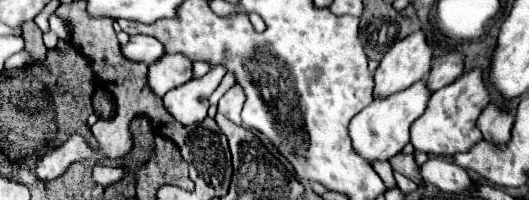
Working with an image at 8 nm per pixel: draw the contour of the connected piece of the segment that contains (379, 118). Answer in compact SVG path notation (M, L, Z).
M419 80L407 90L401 90L393 96L373 100L365 110L361 110L349 124L349 136L353 142L353 150L367 162L373 164L377 160L389 160L409 144L409 128L427 108L429 92L425 88L425 80Z

